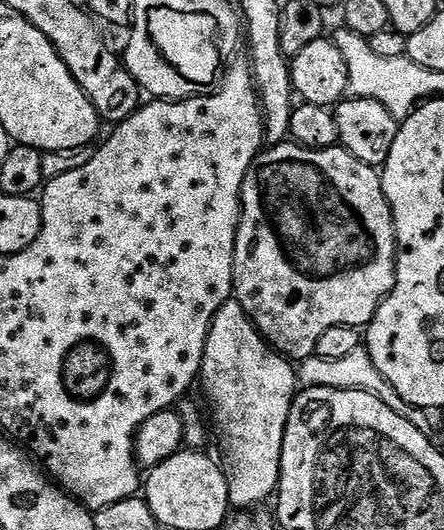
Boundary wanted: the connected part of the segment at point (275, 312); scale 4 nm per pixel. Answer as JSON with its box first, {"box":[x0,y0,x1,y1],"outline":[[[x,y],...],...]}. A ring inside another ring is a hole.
{"box":[234,142,399,362],"outline":[[[284,142],[260,151],[243,183],[241,193],[241,211],[239,229],[235,239],[235,286],[234,299],[239,301],[245,314],[255,324],[263,339],[279,353],[292,362],[302,362],[315,355],[317,338],[333,326],[353,326],[363,330],[377,314],[381,302],[391,293],[395,285],[395,256],[399,252],[399,243],[395,240],[395,223],[389,202],[385,198],[383,177],[376,169],[365,162],[353,158],[341,146],[333,148],[302,148],[294,142]]]}

